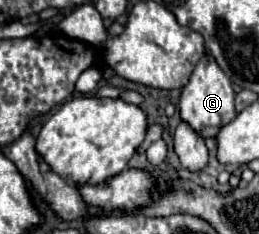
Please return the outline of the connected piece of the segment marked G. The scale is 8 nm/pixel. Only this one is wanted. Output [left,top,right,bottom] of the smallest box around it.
[180,53,236,137]

